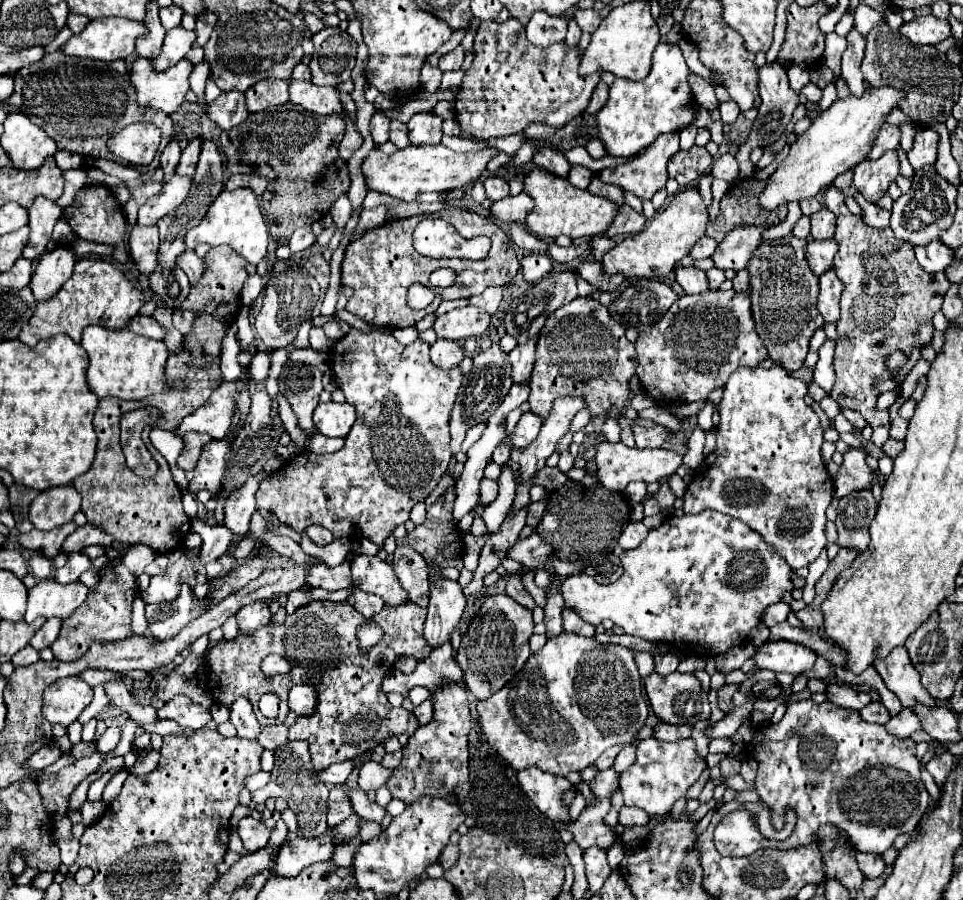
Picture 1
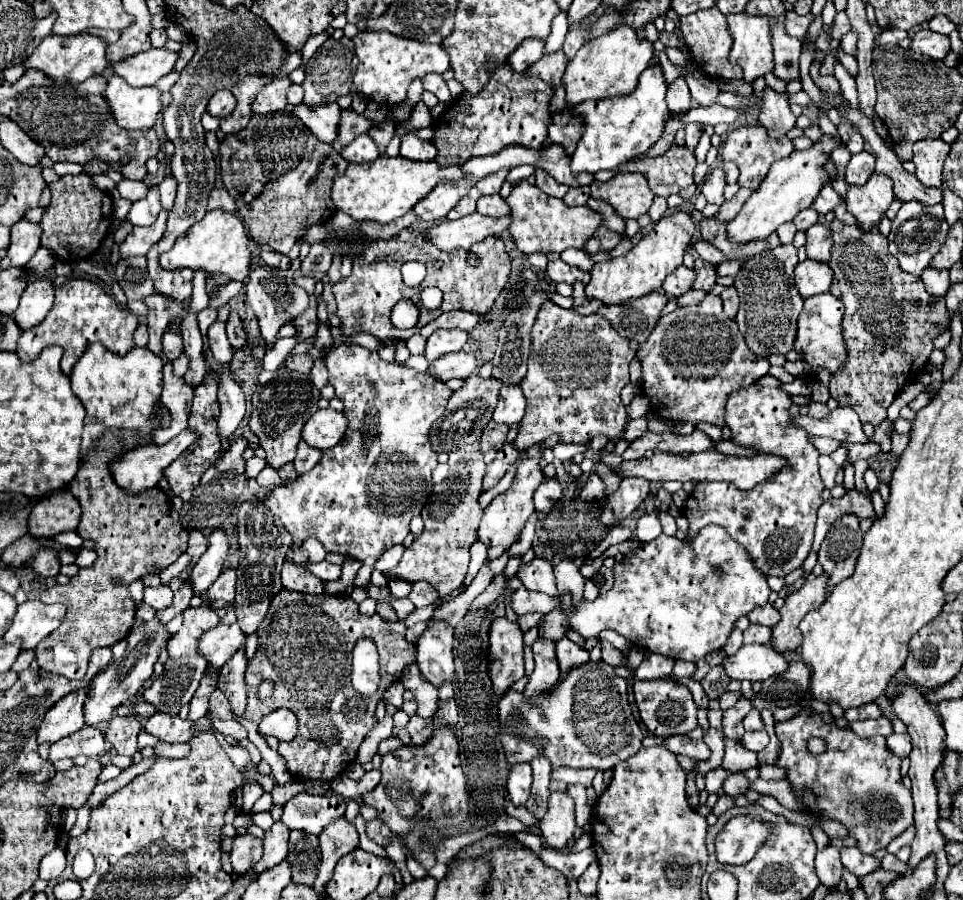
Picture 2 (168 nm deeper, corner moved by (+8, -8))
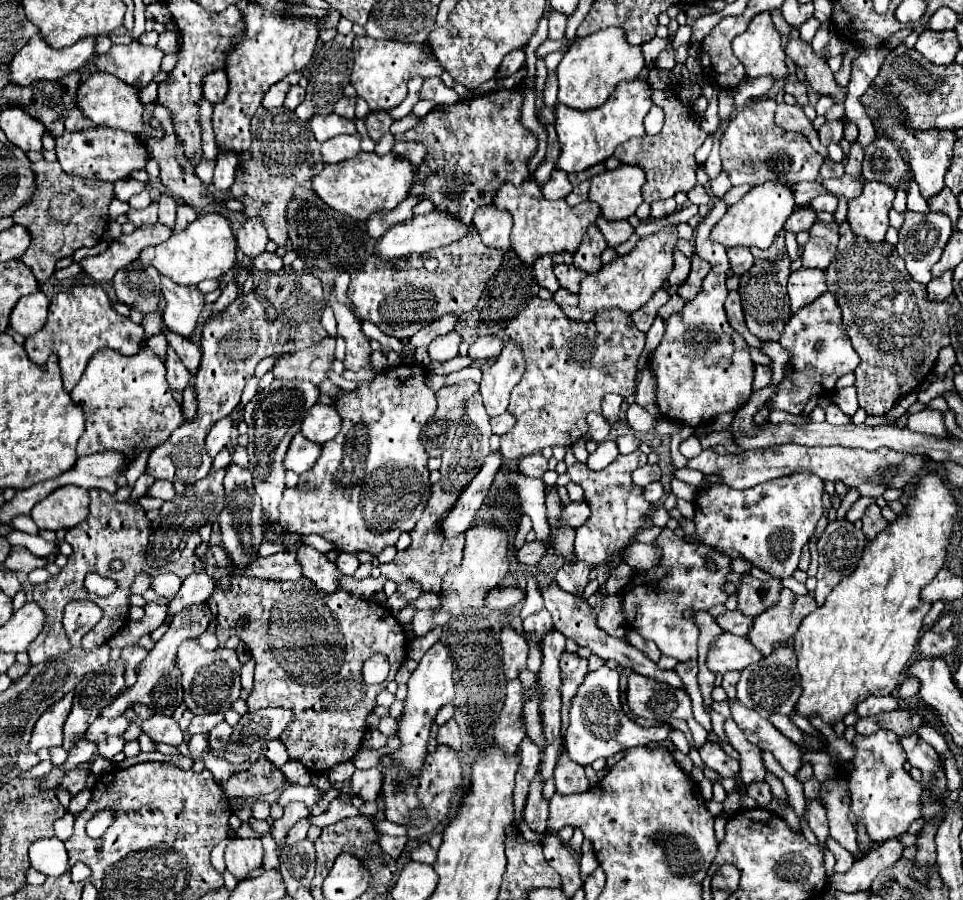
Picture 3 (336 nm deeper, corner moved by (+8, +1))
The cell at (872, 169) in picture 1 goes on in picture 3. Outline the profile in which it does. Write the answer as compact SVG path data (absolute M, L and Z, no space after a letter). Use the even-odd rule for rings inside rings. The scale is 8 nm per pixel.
M867 182L863 192L849 200L847 220L855 234L865 236L871 242L883 242L889 226L889 210L895 198L895 190L885 182Z

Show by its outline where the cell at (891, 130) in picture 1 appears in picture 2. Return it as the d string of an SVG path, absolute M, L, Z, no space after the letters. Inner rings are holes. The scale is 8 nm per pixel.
M861 151L857 155L851 155L849 165L845 167L845 181L849 185L865 185L873 175L873 171L875 171L873 155L869 155L867 151Z

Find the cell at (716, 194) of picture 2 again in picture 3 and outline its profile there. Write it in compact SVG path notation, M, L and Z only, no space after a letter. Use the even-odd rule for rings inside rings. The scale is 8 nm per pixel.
M713 198L711 212L701 220L695 230L695 254L711 264L711 272L703 280L701 292L689 300L681 312L671 314L665 320L665 334L657 350L649 358L649 370L657 380L657 404L661 414L673 420L681 420L693 428L705 424L721 412L735 410L751 396L751 382L755 362L751 360L747 342L735 334L725 316L725 278L729 270L727 250L719 242L711 240L713 226L725 216L727 204L723 198Z

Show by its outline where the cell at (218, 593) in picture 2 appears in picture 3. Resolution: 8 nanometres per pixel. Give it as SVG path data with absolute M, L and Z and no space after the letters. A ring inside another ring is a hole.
M231 574L229 582L229 588L223 590L217 580L211 596L219 608L216 637L220 645L232 636L241 638L257 660L255 686L247 698L249 710L253 712L263 706L283 706L293 710L295 720L281 734L281 742L287 748L289 760L301 762L311 772L325 772L335 764L349 762L361 748L361 740L367 732L365 716L375 708L375 696L383 690L383 686L365 684L361 678L361 666L369 656L383 654L391 662L391 676L397 674L399 666L407 658L407 636L401 624L393 618L389 608L373 600L353 598L345 590L317 590L317 586L305 578L275 582ZM241 616L247 616L245 630L237 630L237 620Z

